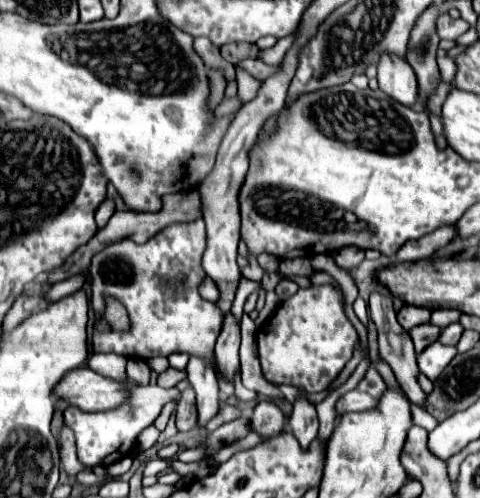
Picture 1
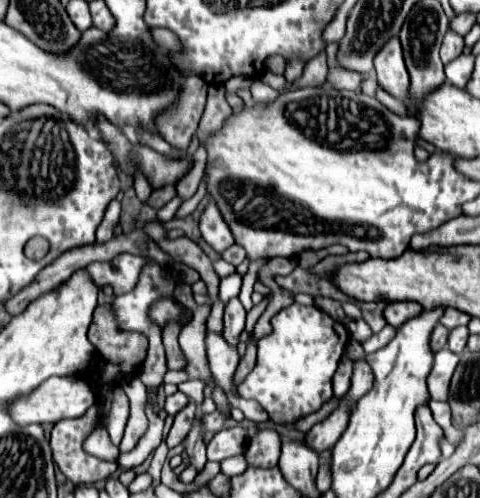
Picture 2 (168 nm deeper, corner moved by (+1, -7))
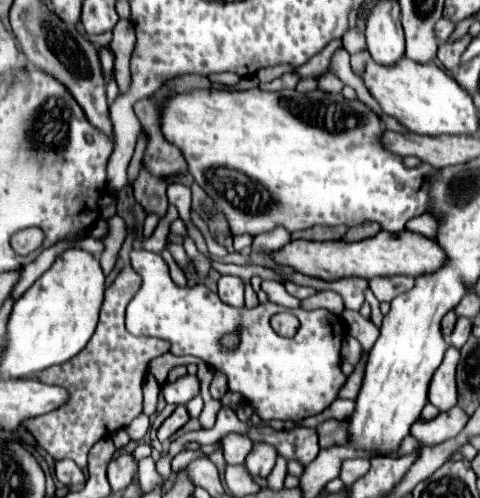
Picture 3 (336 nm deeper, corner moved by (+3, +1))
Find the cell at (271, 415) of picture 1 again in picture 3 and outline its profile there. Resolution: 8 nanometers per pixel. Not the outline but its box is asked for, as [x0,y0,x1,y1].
[245,442,277,478]

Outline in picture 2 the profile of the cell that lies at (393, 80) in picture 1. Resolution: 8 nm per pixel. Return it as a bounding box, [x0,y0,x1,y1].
[375,36,409,100]

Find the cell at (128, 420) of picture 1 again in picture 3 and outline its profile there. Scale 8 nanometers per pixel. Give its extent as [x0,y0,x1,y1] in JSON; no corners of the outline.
[161,374,199,406]

